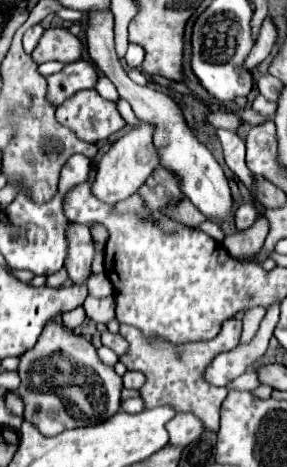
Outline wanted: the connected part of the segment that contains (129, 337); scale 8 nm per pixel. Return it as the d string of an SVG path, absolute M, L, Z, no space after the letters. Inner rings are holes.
M236 318L224 323L222 331L218 337L210 341L198 341L198 343L188 343L182 347L162 347L156 343L144 341L144 335L128 325L120 327L120 333L128 341L128 353L120 357L120 361L128 367L128 371L140 371L146 377L146 383L140 387L140 397L144 399L144 405L158 407L158 405L176 405L178 411L190 411L198 419L202 419L204 427L210 431L218 429L220 421L220 405L226 397L226 389L214 387L204 379L206 367L212 363L212 359L218 353L232 351L240 343L240 333L242 333L242 323Z

